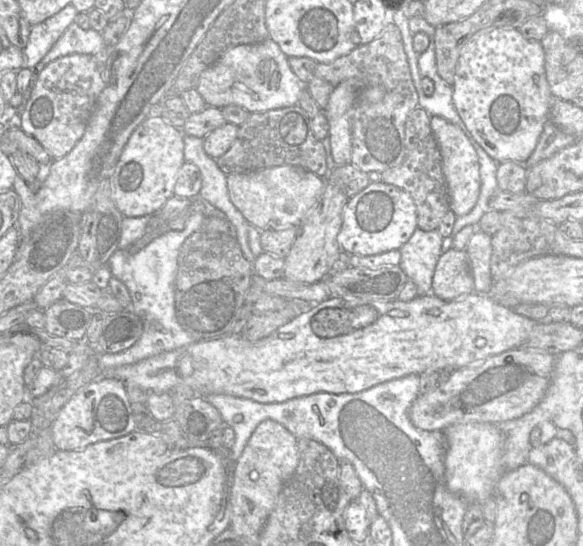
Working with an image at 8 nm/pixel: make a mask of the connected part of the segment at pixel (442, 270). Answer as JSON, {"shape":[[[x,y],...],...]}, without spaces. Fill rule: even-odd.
{"shape":[[[450,248],[437,262],[431,293],[443,301],[460,299],[474,292],[474,280],[465,250]]]}

